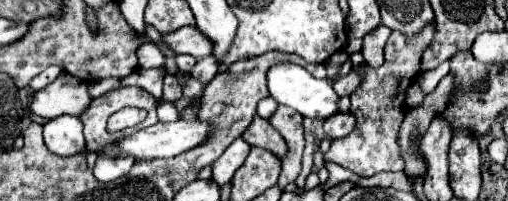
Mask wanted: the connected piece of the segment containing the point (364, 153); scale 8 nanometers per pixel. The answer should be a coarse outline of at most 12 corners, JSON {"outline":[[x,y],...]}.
{"outline":[[435,24],[391,32],[383,66],[351,94],[357,124],[331,162],[359,176],[403,170],[405,92]]}

